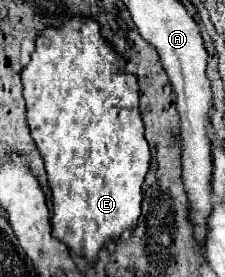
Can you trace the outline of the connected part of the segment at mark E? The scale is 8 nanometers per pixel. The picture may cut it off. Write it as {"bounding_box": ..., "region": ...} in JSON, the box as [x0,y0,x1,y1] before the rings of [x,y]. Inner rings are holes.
{"bounding_box":[22,17,150,261],"region":[[[72,17],[60,27],[48,27],[40,37],[36,39],[36,49],[30,57],[30,63],[22,69],[22,85],[24,85],[24,99],[26,99],[26,115],[28,115],[28,125],[30,133],[36,141],[36,147],[44,159],[46,173],[48,173],[48,183],[54,195],[54,215],[52,215],[52,227],[54,227],[54,237],[60,239],[70,247],[74,255],[82,255],[86,261],[98,261],[100,249],[110,241],[122,237],[126,231],[132,231],[138,223],[140,217],[140,203],[142,203],[142,183],[150,167],[150,149],[144,139],[144,123],[140,119],[140,109],[138,109],[138,81],[134,75],[126,73],[126,61],[104,41],[100,35],[98,21],[92,17]]]}

